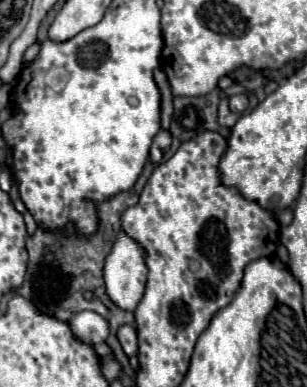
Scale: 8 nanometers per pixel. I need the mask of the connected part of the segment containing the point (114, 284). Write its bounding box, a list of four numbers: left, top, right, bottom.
[103,233,147,311]

